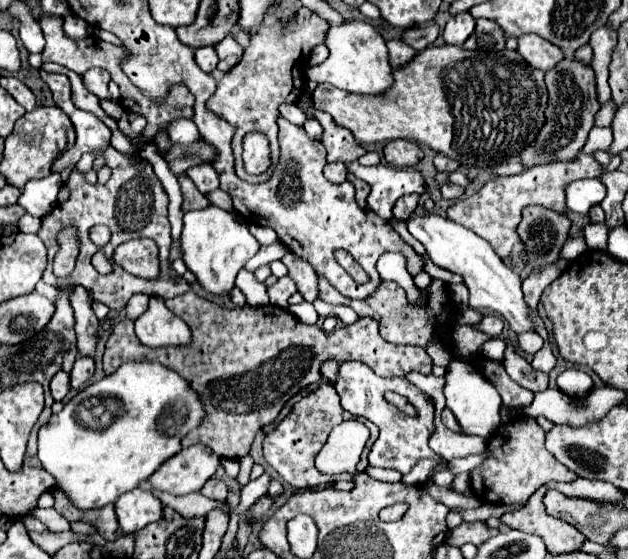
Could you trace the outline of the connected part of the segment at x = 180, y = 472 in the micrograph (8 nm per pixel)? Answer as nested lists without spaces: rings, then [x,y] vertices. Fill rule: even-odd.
[[[196,444],[182,448],[180,454],[166,460],[150,478],[154,490],[162,490],[174,496],[198,492],[218,470],[220,456],[208,446]]]

